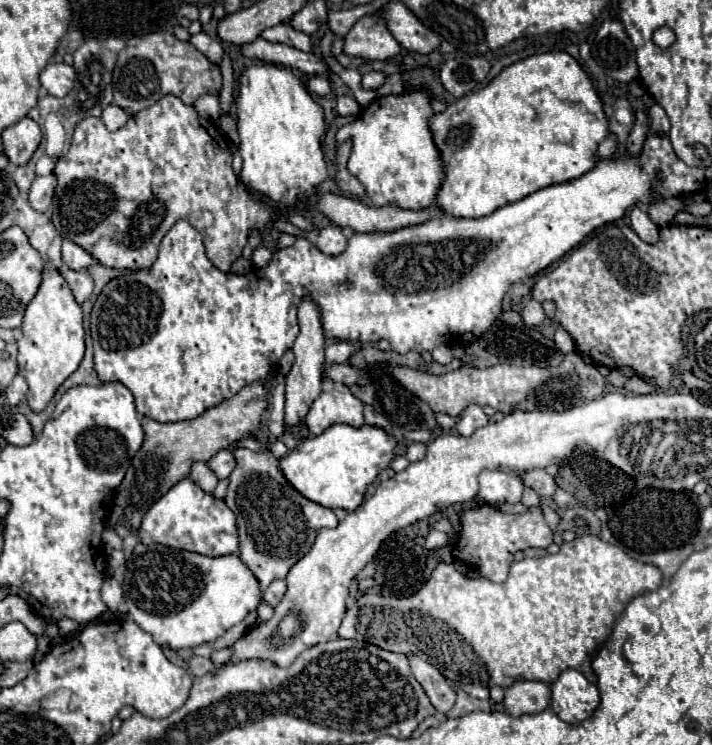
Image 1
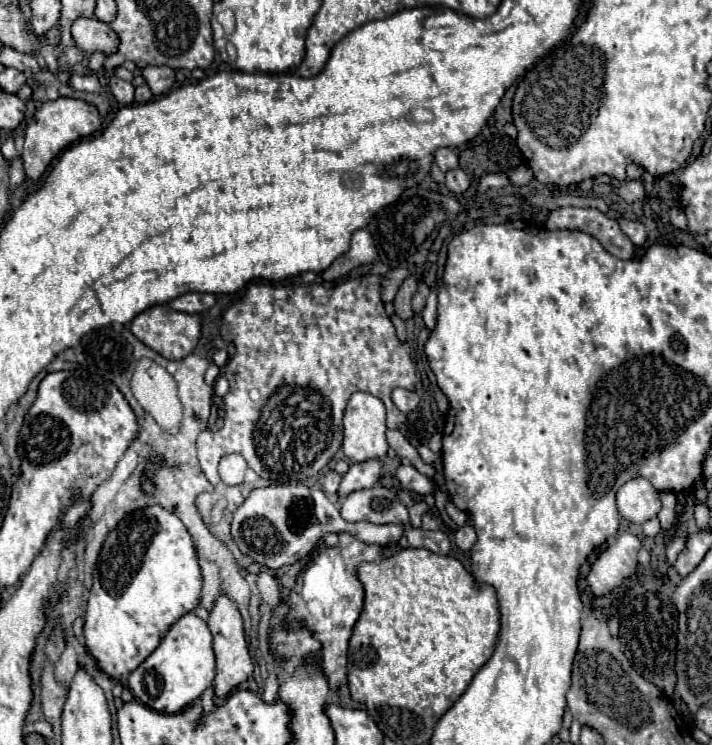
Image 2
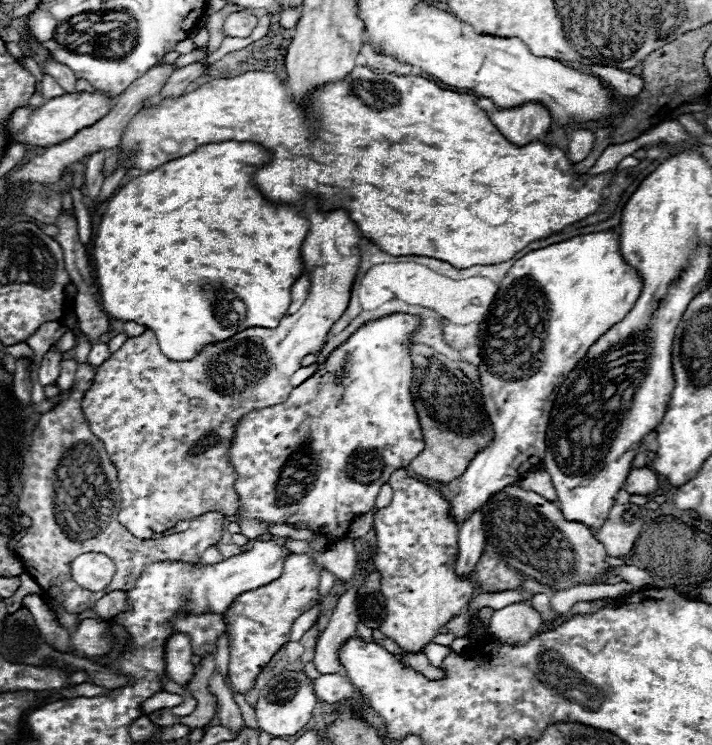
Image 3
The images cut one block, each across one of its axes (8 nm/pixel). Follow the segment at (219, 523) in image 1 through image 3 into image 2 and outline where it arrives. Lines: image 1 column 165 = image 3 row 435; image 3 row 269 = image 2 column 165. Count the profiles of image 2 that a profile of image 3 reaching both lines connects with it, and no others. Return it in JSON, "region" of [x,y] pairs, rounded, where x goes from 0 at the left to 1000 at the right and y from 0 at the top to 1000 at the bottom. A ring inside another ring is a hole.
{"region":[[[225,679],[180,690],[146,728],[118,824],[118,864],[132,881],[138,897],[157,913],[180,910],[219,872],[239,840],[278,813],[281,789],[284,770],[272,730],[253,695]]]}

